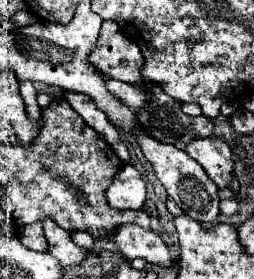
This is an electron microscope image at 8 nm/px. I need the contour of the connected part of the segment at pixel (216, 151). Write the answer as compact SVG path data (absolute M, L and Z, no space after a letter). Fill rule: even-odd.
M196 138L186 146L186 152L206 170L206 174L216 182L218 188L230 186L234 176L234 160L230 146L222 138Z

